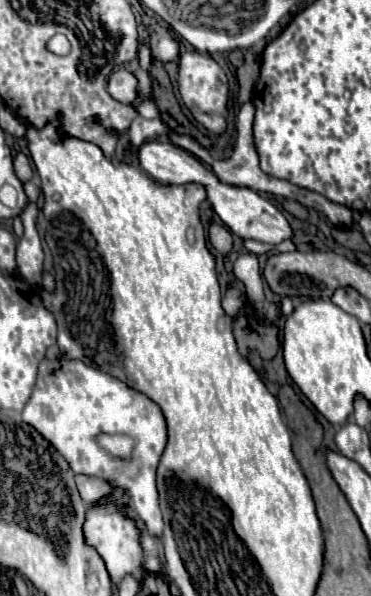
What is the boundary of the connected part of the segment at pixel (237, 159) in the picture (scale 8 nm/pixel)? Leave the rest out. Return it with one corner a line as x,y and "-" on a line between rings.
247,101
241,107
239,115
237,115
237,145
235,145
233,155
225,160
215,160
212,162
211,169
219,180
237,187
247,187
247,189
253,189
253,191
261,191
261,193
271,193
271,195
281,195
281,197
295,199
295,201
303,203
305,207
313,207
313,209
325,213
331,223
339,225
339,227
349,227
353,223
353,211
349,207
333,203
333,201
329,201
327,197
323,197
319,193
313,193
313,191
303,189
303,187
297,187
297,185
293,185
289,181
277,179
277,177
267,175
267,173
261,171
261,167
259,167
259,155
257,155
257,149
253,145
253,115
255,115
255,107
253,107
251,101

